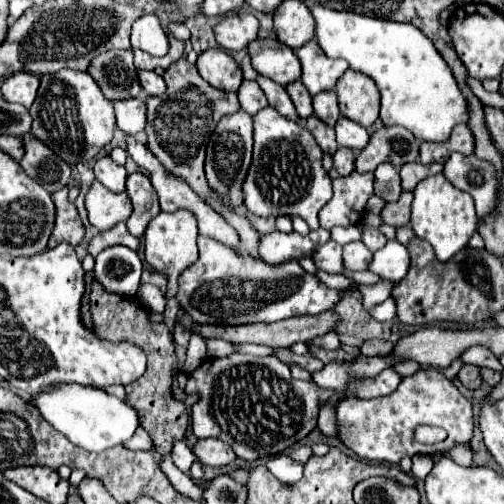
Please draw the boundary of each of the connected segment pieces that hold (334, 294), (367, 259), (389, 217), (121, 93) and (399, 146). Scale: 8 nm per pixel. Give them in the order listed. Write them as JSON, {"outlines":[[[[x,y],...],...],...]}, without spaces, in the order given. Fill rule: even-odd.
{"outlines":[[[[198,236],[199,257],[187,267],[177,283],[177,301],[195,323],[201,325],[245,325],[245,323],[271,323],[301,313],[323,313],[341,301],[341,291],[329,291],[315,275],[305,273],[295,263],[269,265],[255,261],[251,255],[221,245],[211,237]],[[235,319],[235,321],[221,321]]],[[[361,241],[343,245],[343,267],[349,271],[365,271],[371,263],[371,257],[373,253]]],[[[403,191],[401,197],[393,203],[385,203],[381,217],[383,223],[393,225],[393,227],[403,227],[409,223],[409,213],[411,213],[411,201],[413,201],[413,193]]],[[[131,51],[101,53],[99,57],[95,57],[95,61],[91,61],[87,73],[91,73],[95,81],[99,81],[99,87],[109,101],[129,99],[141,93]]],[[[381,127],[377,129],[367,147],[359,151],[355,169],[359,173],[375,171],[381,163],[391,163],[397,169],[405,163],[413,163],[419,157],[419,143],[405,127]]]]}

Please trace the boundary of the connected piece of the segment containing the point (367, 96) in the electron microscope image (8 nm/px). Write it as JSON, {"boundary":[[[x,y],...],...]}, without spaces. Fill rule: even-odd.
{"boundary":[[[347,69],[339,77],[335,93],[339,99],[341,115],[345,115],[347,119],[369,127],[379,117],[379,89],[371,77]]]}

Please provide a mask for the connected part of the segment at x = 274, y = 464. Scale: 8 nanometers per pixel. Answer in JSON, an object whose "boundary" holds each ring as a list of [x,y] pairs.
{"boundary":[[[277,455],[273,459],[269,459],[267,469],[281,481],[281,483],[297,483],[303,477],[303,465],[295,463],[291,457],[287,455]]]}

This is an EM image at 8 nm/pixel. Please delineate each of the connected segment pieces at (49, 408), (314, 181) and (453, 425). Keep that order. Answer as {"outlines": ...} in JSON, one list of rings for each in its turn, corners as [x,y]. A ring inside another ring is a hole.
{"outlines":[[[[71,383],[47,385],[47,387],[41,387],[41,391],[31,399],[31,405],[39,409],[45,421],[49,421],[59,433],[67,435],[67,439],[79,445],[81,449],[103,451],[113,445],[121,445],[139,427],[135,409],[131,409],[127,403],[95,387],[71,385]]],[[[265,107],[255,117],[255,149],[253,149],[253,171],[249,169],[247,181],[243,183],[245,207],[259,217],[299,215],[305,219],[309,229],[319,229],[317,213],[331,199],[331,177],[321,165],[321,149],[309,131],[285,117],[279,117],[275,109]]],[[[435,367],[419,369],[415,375],[403,377],[399,387],[385,397],[341,399],[335,405],[335,413],[337,413],[337,439],[345,447],[355,451],[359,459],[373,461],[373,463],[379,463],[379,461],[399,463],[403,457],[443,453],[459,443],[469,443],[473,437],[471,403]],[[419,425],[445,427],[449,435],[443,443],[423,445],[423,443],[417,443],[413,437],[415,427]]]]}

